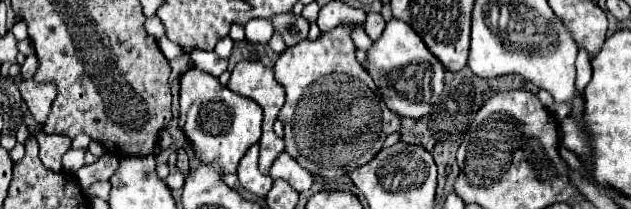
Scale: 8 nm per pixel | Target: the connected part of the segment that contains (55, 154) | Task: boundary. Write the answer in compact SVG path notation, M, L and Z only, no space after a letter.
M40 131L36 133L36 141L40 143L40 161L52 171L62 171L62 155L70 149L72 139L66 135L44 135Z

